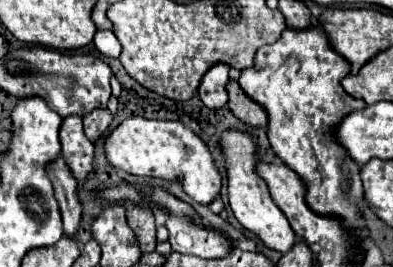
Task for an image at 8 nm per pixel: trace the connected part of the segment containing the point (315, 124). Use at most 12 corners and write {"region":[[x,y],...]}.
{"region":[[321,25],[285,29],[239,85],[309,207],[357,225],[359,167],[331,131],[363,109]]}

